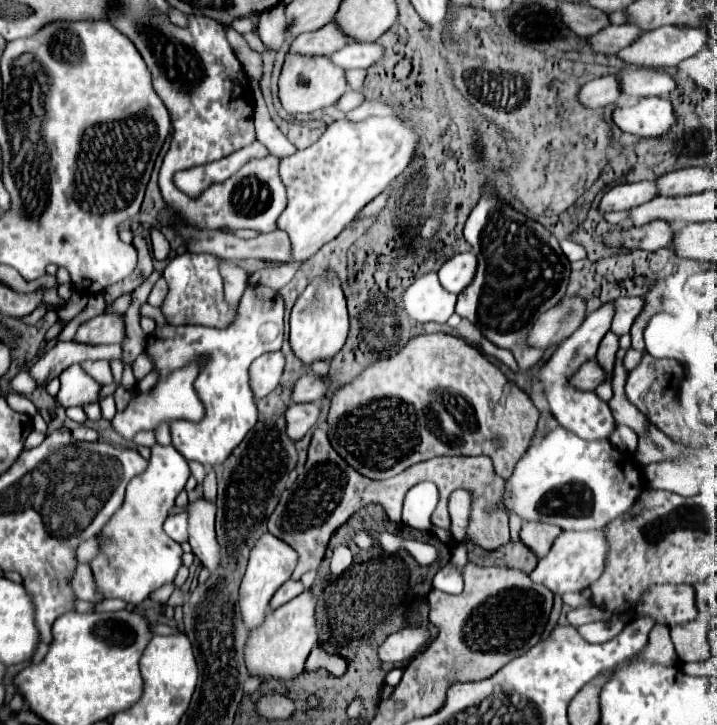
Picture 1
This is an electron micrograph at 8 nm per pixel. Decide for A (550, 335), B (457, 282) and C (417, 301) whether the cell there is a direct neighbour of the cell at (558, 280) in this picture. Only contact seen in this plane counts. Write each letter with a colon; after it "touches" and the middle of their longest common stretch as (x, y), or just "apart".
A: touches (533, 325)
B: touches (474, 272)
C: touches (455, 303)

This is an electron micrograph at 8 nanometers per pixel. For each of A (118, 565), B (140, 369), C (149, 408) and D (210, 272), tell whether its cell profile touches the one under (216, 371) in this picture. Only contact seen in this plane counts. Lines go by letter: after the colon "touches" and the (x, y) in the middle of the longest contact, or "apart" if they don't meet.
A: touches (180, 452)
B: touches (151, 358)
C: touches (194, 387)
D: touches (204, 324)

